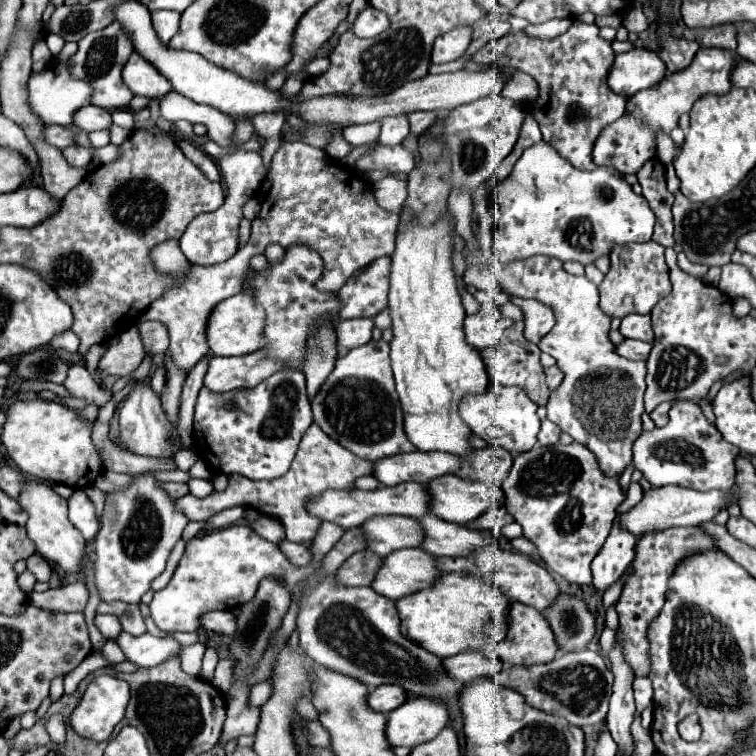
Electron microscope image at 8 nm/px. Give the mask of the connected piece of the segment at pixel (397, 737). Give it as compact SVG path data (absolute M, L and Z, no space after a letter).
M411 698L387 714L385 736L393 746L415 748L425 740L433 740L447 724L447 710L441 702Z

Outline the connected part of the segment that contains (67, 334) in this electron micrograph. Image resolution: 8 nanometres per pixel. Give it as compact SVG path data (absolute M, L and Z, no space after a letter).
M71 329L55 336L49 343L49 347L54 350L63 349L70 353L76 353L79 348L80 340Z

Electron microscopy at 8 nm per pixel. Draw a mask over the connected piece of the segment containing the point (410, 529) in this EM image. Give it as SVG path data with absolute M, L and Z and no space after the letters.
M381 516L381 520L369 520L363 524L369 550L379 556L389 556L401 548L419 548L425 540L425 532L417 520L405 516Z

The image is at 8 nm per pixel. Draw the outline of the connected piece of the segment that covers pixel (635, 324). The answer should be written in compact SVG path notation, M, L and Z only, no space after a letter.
M629 314L621 320L619 332L625 338L633 338L633 340L643 340L643 342L651 342L653 340L653 328L649 324L649 316L643 314Z

